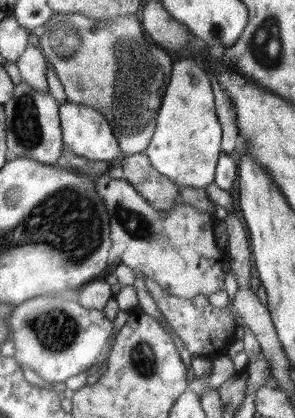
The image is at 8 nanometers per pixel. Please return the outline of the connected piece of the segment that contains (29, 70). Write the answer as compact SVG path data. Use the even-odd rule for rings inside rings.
M30 43L24 54L16 61L21 73L21 81L32 85L38 93L49 93L46 69L49 63L39 49Z

